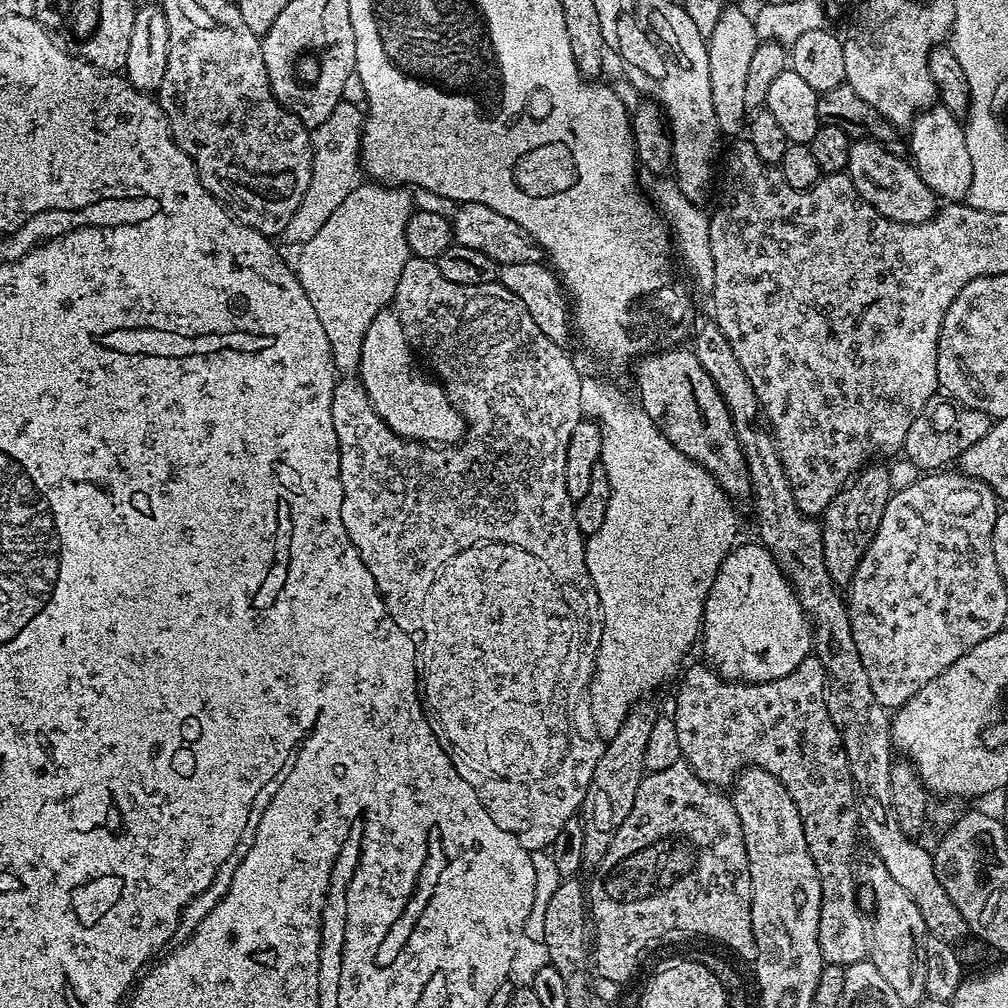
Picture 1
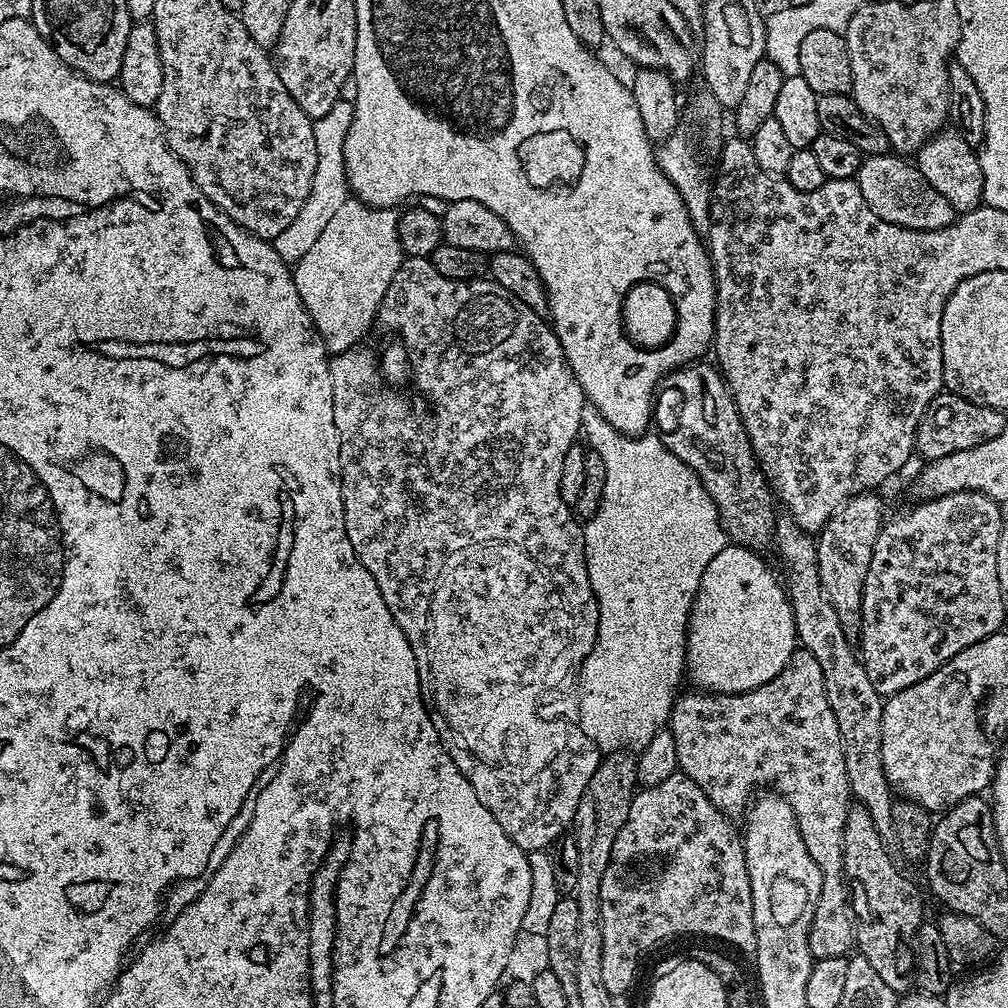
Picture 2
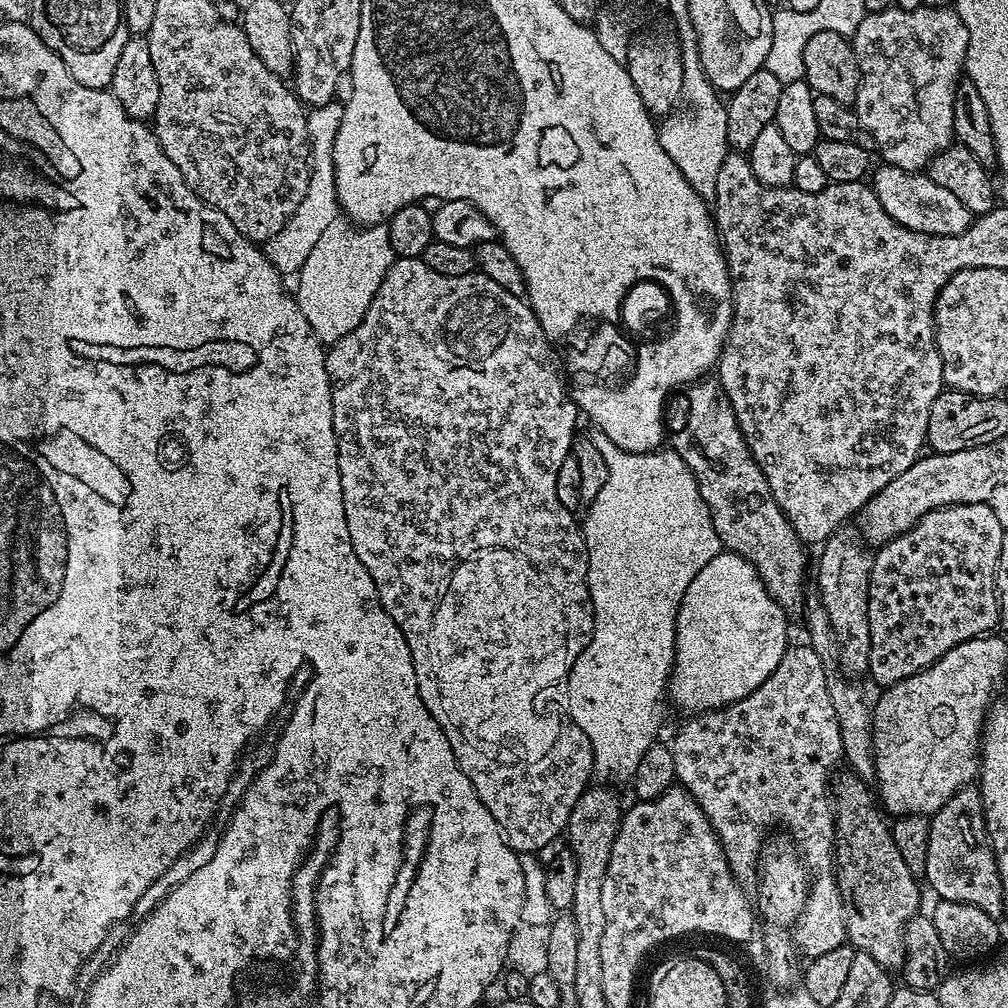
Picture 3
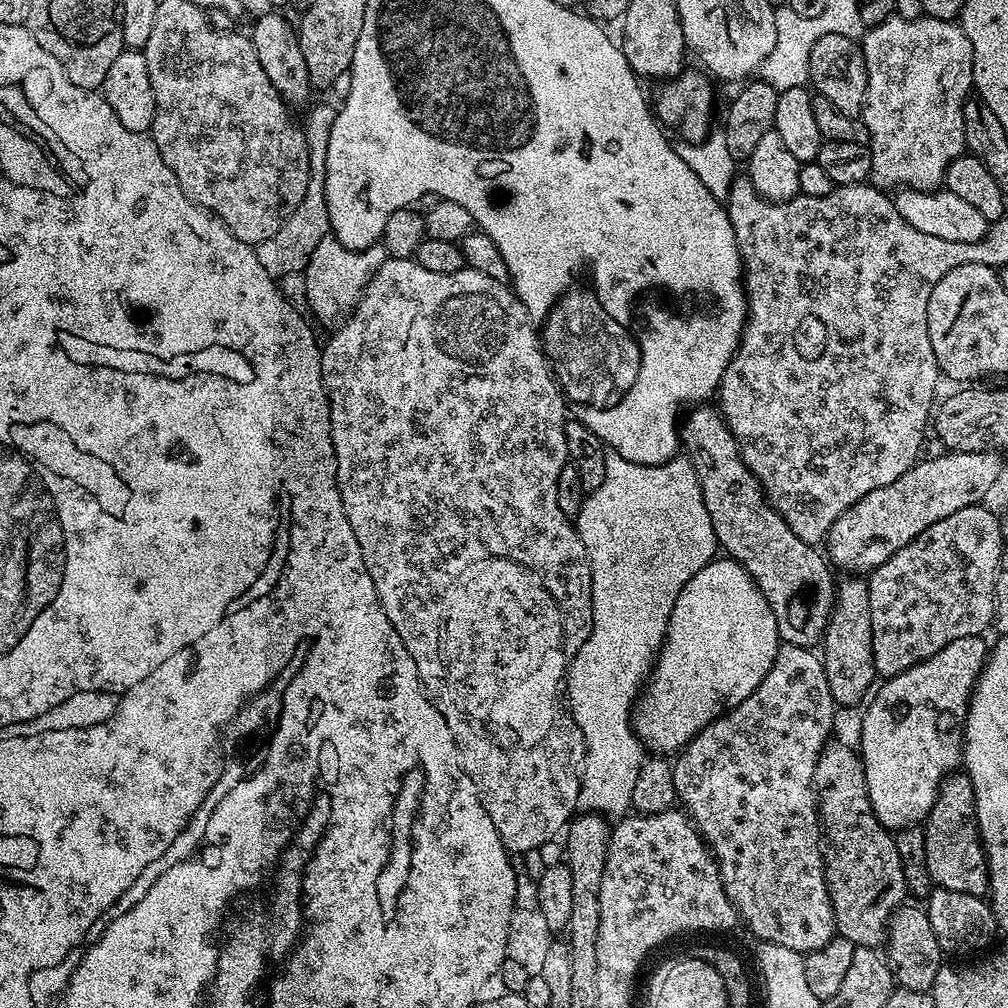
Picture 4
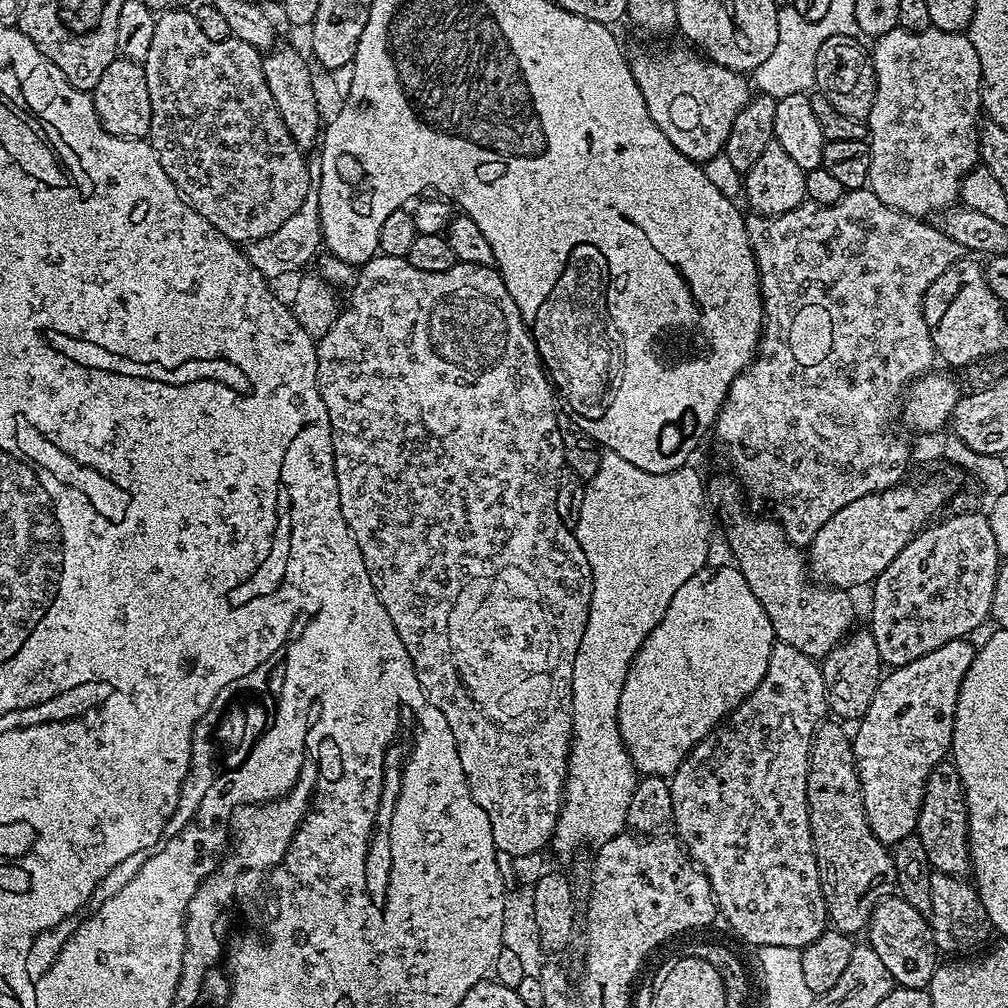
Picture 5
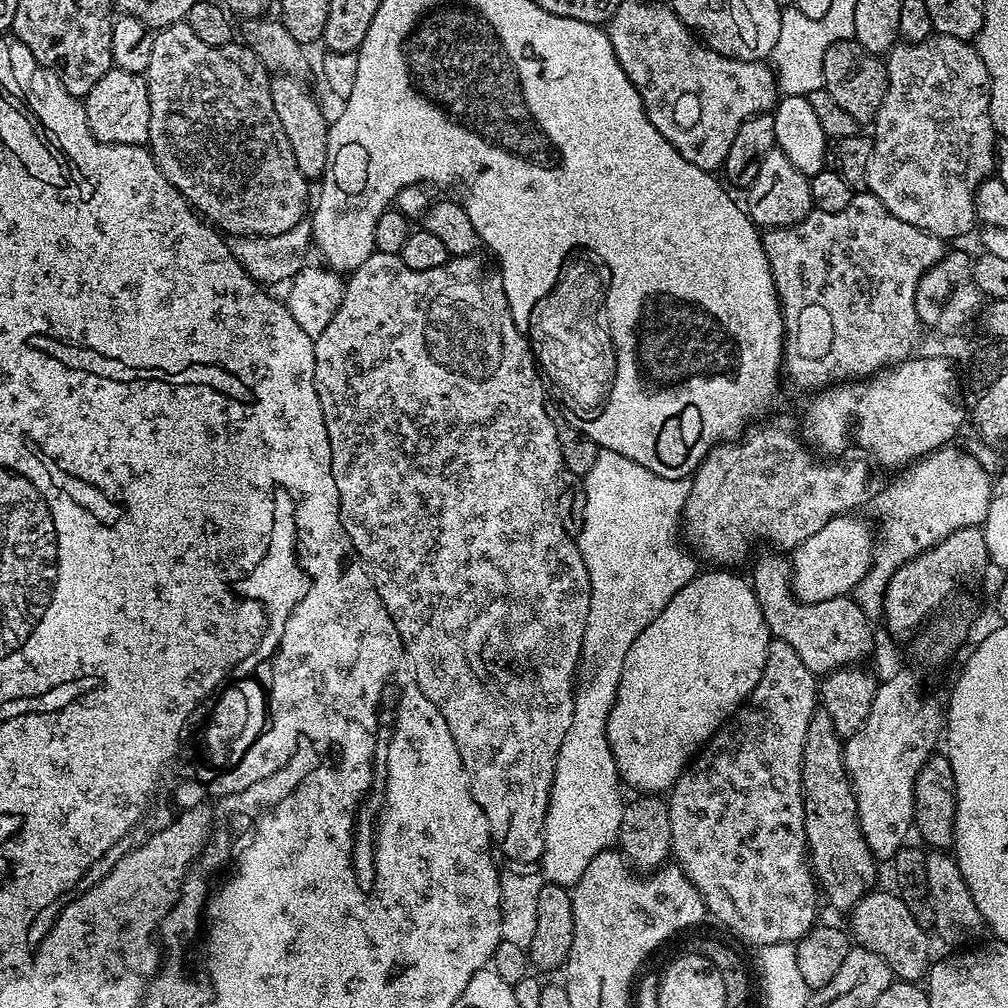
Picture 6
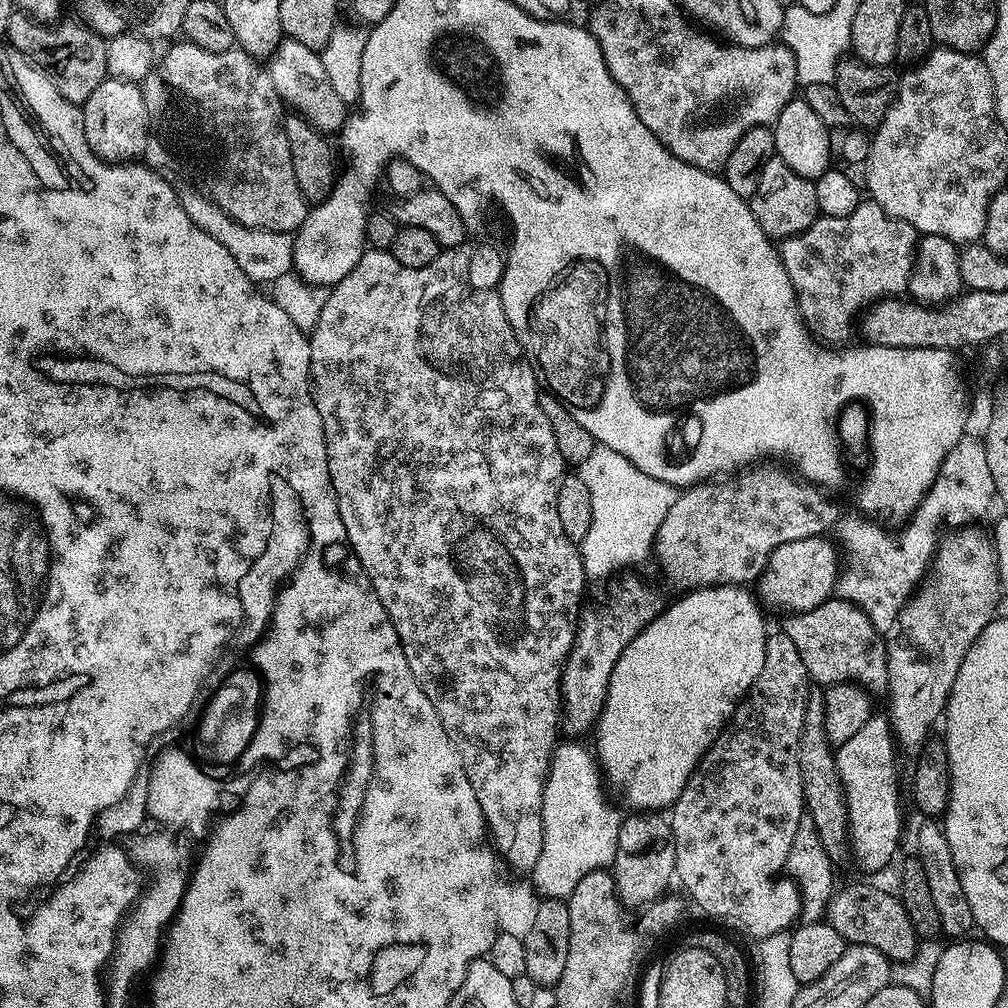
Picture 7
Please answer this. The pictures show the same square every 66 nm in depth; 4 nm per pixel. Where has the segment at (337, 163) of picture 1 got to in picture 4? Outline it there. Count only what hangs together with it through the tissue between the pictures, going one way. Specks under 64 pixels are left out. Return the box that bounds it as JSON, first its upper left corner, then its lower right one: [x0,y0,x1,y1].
[255,104,337,278]

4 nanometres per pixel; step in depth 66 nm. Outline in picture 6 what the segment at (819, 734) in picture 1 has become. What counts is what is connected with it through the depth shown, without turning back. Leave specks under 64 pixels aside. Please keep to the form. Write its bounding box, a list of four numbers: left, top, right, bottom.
[667,638,818,944]

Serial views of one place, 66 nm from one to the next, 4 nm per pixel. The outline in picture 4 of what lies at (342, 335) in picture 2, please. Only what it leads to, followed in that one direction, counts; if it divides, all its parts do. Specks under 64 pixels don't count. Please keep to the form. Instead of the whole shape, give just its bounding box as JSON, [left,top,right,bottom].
[302,234,385,325]

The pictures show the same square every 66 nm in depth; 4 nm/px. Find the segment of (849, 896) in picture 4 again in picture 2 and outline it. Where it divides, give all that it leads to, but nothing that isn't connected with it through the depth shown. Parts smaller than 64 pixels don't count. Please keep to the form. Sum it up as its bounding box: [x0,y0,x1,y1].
[842,803,925,994]

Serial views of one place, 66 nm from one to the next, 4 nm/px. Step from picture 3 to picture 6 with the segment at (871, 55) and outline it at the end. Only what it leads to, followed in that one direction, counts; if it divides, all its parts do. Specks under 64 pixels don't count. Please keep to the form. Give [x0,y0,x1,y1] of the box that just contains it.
[867,34,998,242]

